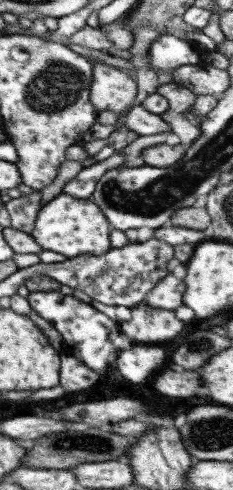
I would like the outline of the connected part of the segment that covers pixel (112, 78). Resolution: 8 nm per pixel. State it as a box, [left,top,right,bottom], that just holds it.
[90,63,137,117]

